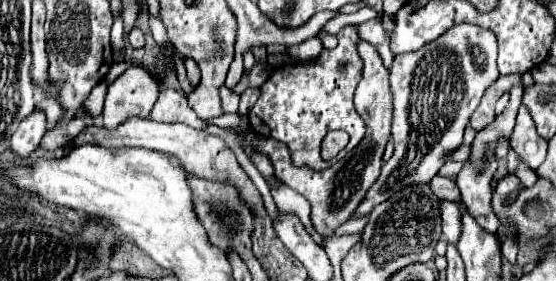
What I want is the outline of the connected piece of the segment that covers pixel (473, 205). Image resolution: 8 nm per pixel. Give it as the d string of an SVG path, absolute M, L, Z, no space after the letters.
M522 82L513 86L510 92L510 107L506 108L503 114L497 114L491 124L487 124L485 128L477 130L477 136L475 136L475 140L473 140L473 144L471 144L471 154L469 154L469 158L465 160L461 172L459 172L457 180L455 180L457 186L459 186L459 190L461 190L461 200L463 200L465 208L467 208L469 214L473 214L475 220L477 220L487 232L491 232L491 234L495 234L497 228L499 228L499 218L497 218L497 214L495 214L493 208L491 208L491 192L493 192L493 190L491 190L491 180L493 180L493 176L495 176L495 172L497 172L495 148L497 148L497 142L499 142L499 136L505 136L505 140L509 140L511 134L513 134L516 116L522 102L523 91L524 86Z

